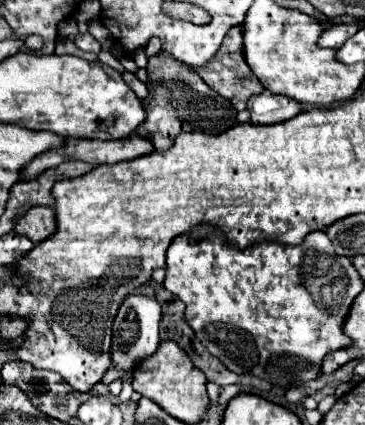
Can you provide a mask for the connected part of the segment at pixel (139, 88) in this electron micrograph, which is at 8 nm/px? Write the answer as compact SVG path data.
M124 72L124 74L122 74L122 80L124 80L132 90L134 90L134 94L136 94L138 98L146 98L146 94L148 94L146 84L140 82L132 72Z

